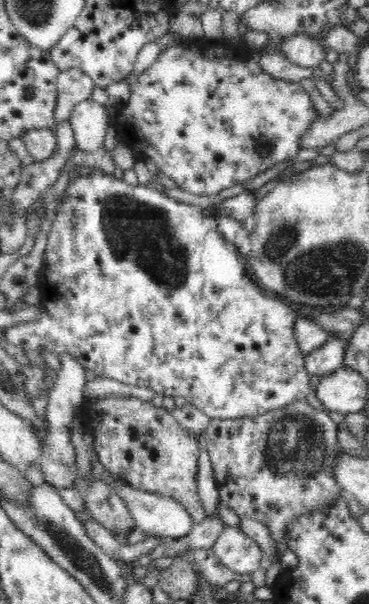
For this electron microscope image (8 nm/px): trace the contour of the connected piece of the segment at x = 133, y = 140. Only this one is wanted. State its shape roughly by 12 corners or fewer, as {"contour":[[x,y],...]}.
{"contour":[[163,49],[118,140],[212,196],[296,160],[318,112],[254,60]]}

